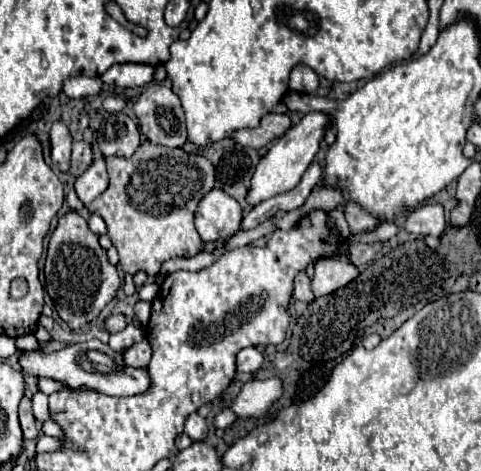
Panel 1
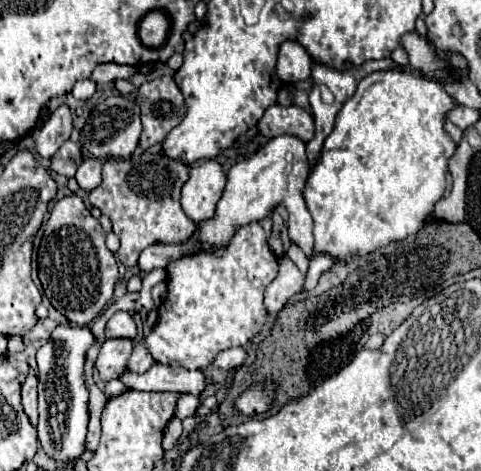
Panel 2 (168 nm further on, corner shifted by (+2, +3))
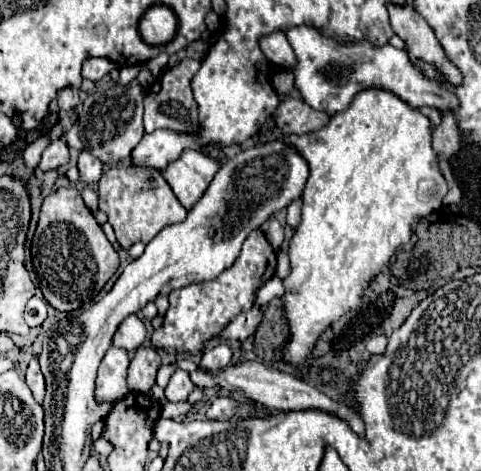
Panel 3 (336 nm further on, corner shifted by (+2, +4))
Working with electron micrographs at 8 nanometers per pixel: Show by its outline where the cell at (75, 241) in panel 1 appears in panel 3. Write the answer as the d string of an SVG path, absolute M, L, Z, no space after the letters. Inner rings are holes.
M75 187L57 189L43 201L31 255L45 299L51 307L65 313L91 303L119 267L117 251L107 241L101 225L83 203L81 191Z

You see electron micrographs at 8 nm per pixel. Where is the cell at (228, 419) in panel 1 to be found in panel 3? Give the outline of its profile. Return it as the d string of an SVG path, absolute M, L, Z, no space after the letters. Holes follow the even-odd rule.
M188 401L179 403L167 402L165 405L163 405L163 411L161 411L160 416L162 418L175 419L188 413L191 408L192 405Z

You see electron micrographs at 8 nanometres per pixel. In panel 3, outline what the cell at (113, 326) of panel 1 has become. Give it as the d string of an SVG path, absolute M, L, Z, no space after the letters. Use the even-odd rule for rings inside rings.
M129 315L117 327L117 333L113 335L113 345L123 347L127 351L135 351L137 347L141 347L145 337L147 337L147 329L145 329L143 321L137 315Z

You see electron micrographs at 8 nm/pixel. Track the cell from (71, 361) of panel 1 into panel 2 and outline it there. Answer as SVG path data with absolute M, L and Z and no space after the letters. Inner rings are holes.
M153 364L145 374L121 374L121 380L131 390L143 392L191 392L193 396L201 396L209 386L211 380L201 370L187 370L187 368L173 368L165 364Z

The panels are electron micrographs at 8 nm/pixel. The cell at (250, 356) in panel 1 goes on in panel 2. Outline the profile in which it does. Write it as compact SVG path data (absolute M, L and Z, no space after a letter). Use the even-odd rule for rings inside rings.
M227 348L227 350L221 350L215 360L213 360L213 366L217 368L223 368L223 370L233 370L237 366L243 364L247 352L243 348Z

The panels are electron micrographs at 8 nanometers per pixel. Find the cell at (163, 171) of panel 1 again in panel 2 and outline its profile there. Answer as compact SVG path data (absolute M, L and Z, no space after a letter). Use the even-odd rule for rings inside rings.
M137 154L129 160L107 160L103 164L103 182L91 190L89 202L111 218L113 232L121 240L117 258L127 268L137 264L145 246L181 244L195 232L195 222L181 208L181 186L187 174L189 166L163 154Z

